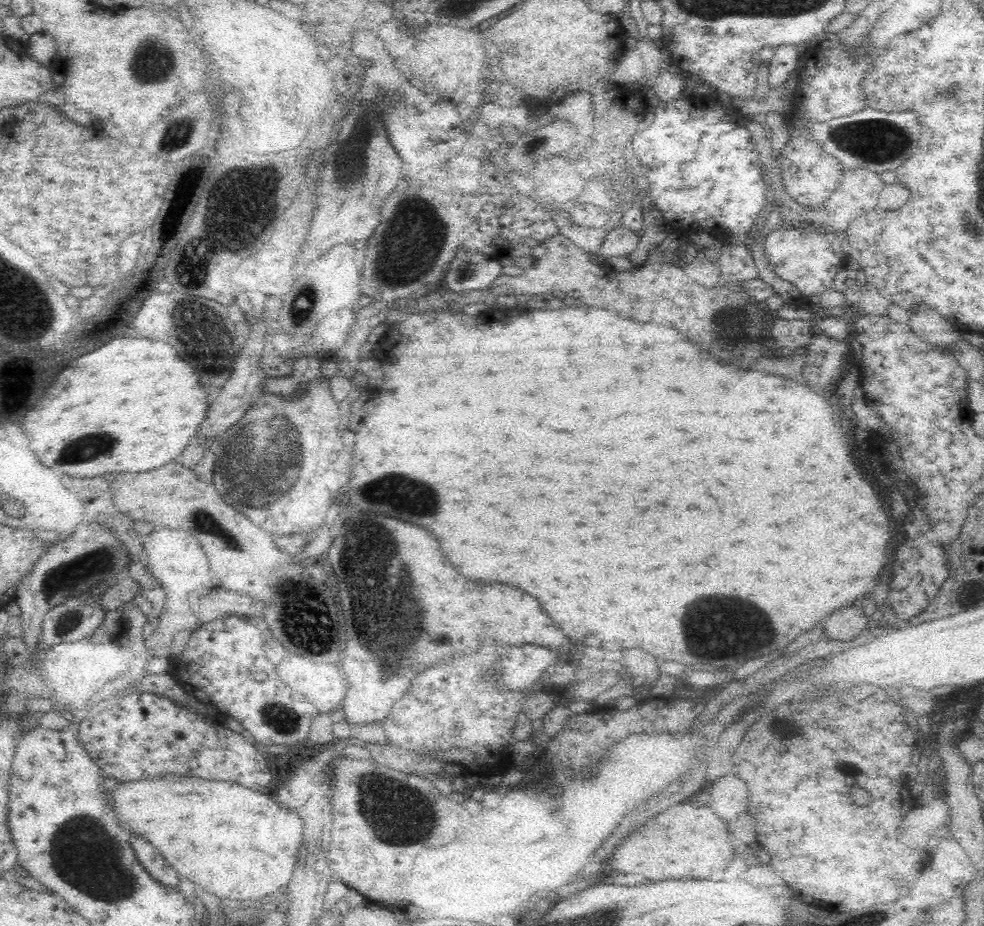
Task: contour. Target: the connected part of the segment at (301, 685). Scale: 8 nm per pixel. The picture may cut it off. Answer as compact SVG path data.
M288 654L276 665L280 680L303 694L319 712L342 708L344 672L336 664L317 663L305 656Z

